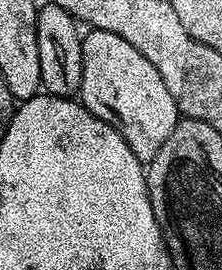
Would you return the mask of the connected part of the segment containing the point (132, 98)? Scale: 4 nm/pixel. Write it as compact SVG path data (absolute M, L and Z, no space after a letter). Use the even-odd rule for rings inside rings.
M88 29L82 35L82 44L83 79L77 94L83 106L89 112L93 112L93 116L105 120L105 124L117 128L117 132L121 132L125 144L129 144L129 148L133 148L139 162L144 164L151 162L153 156L157 156L157 152L161 152L161 144L165 144L165 140L169 140L169 132L173 132L173 128L181 117L173 96L169 96L169 88L165 88L165 80L161 80L161 72L157 72L157 68L153 68L153 64L149 64L149 60L145 60L145 56L141 56L141 52L137 52L137 48L133 48L133 44L121 40L121 36L117 36L113 32Z

